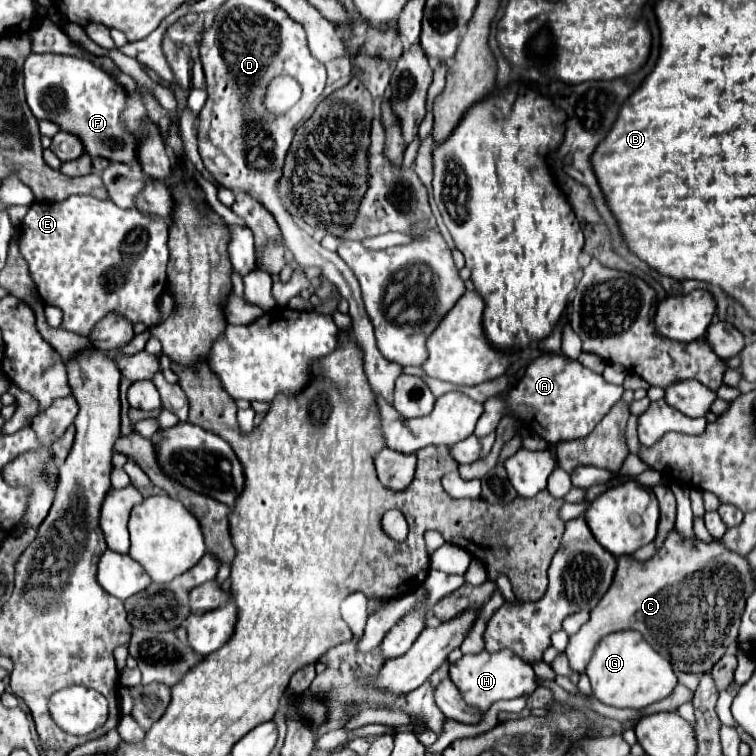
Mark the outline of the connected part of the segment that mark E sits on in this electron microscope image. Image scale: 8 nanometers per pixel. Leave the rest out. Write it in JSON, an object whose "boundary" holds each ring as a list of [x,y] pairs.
{"boundary":[[[70,196],[62,202],[34,202],[20,226],[20,254],[28,262],[30,276],[42,300],[64,312],[64,330],[90,336],[94,326],[108,314],[116,314],[130,324],[142,322],[146,328],[162,322],[160,296],[168,283],[168,230],[158,218],[146,218],[138,210],[122,210],[112,200],[92,196]]]}

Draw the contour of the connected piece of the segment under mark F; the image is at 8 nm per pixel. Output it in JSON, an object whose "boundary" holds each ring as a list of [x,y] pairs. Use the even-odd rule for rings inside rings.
{"boundary":[[[30,54],[24,64],[24,88],[32,114],[38,120],[50,120],[60,130],[80,138],[84,150],[92,158],[106,158],[110,162],[130,164],[138,160],[138,148],[146,130],[128,130],[122,112],[128,104],[126,90],[98,66],[70,56],[58,54]]]}

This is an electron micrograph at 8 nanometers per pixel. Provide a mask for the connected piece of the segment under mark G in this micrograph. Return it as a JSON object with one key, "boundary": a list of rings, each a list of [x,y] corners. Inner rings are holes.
{"boundary":[[[614,632],[596,646],[586,674],[592,684],[594,696],[608,706],[616,708],[644,708],[652,702],[666,698],[676,686],[672,664],[662,658],[638,632]]]}

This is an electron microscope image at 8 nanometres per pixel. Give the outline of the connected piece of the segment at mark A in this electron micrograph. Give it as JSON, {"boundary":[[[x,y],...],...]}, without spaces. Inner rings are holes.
{"boundary":[[[540,356],[528,368],[524,378],[508,392],[510,410],[528,424],[538,424],[538,434],[548,444],[586,438],[596,424],[622,398],[624,388],[606,382],[600,374],[590,372],[578,360],[566,356]]]}

